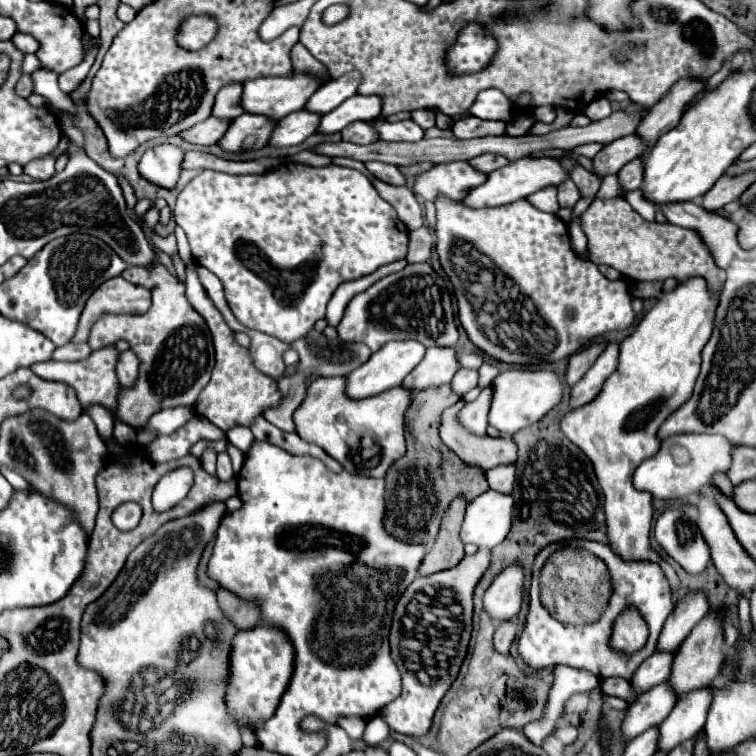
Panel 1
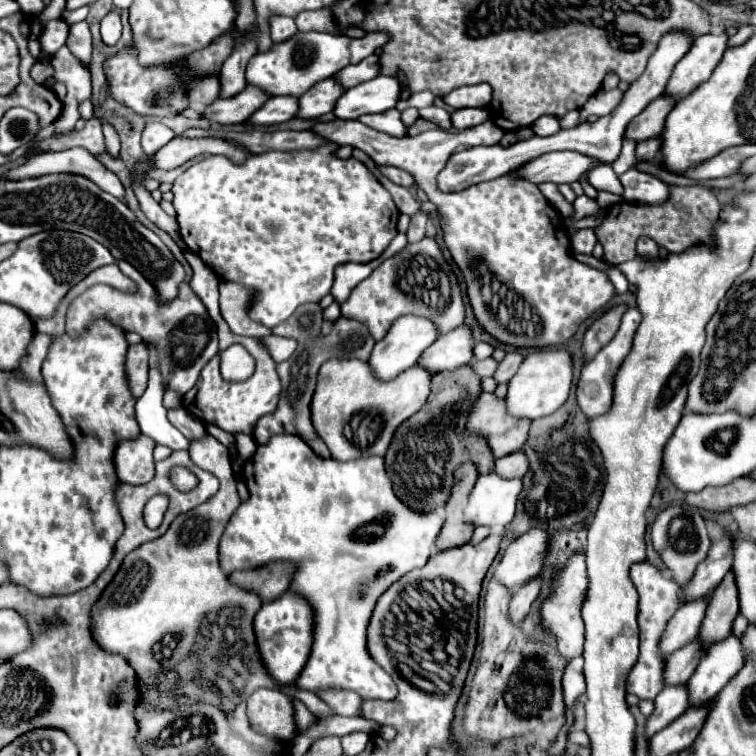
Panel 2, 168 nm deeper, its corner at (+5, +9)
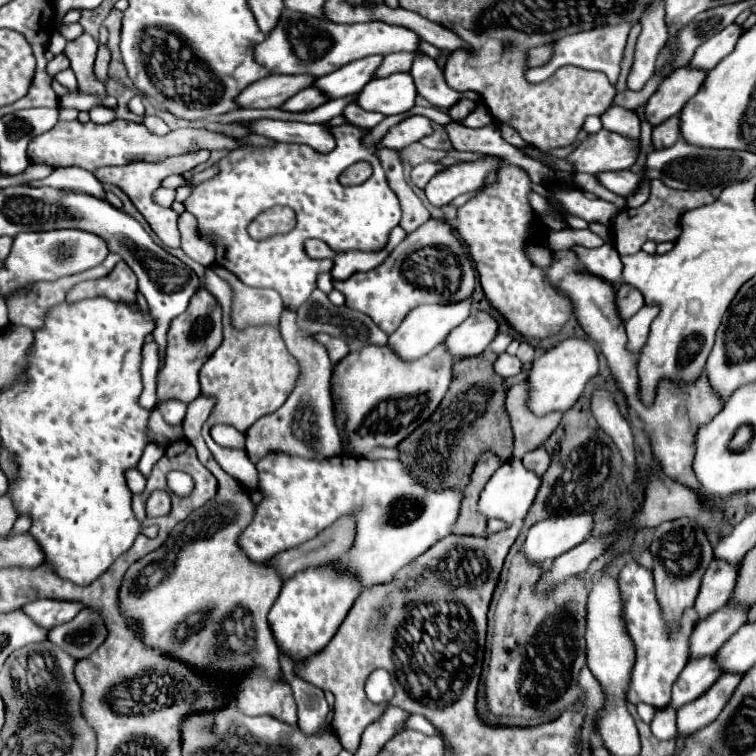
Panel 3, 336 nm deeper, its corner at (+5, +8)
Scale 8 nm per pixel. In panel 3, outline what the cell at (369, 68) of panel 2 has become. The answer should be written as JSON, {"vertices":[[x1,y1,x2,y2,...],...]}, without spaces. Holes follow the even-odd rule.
{"vertices":[[413,53,387,55,383,59,383,63,377,67,373,77,387,77,387,75,393,75,393,73,399,73,399,71,409,71,411,61,413,61]]}

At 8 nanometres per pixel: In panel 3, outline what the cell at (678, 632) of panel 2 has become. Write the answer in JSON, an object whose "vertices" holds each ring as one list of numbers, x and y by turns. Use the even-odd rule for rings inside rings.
{"vertices":[[713,559,707,573,703,575,701,589,699,589,699,595,693,605,699,615,699,621,705,619,707,615,711,615,713,611,719,611,721,607,725,607,725,603,731,597,733,585,735,585,737,567,739,567,739,563,729,567,729,563,721,563,721,561]]}

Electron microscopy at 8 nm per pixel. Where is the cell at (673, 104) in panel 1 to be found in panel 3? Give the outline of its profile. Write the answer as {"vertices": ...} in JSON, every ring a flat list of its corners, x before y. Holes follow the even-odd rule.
{"vertices":[[739,25,725,27,723,31,719,31,709,41,705,41,703,45,697,47,697,51,693,53,693,57,691,57,691,61,689,61,687,67,689,69,695,69,697,67,697,69,703,69,703,71,715,69,717,63,733,51,739,35,741,35]]}

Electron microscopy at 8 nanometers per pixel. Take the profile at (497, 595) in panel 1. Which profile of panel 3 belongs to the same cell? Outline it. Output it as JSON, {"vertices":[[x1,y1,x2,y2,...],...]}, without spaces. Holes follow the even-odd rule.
{"vertices":[[591,513,539,521,529,529,525,543,521,545,521,553,531,565,545,565,585,541,589,537,591,523]]}

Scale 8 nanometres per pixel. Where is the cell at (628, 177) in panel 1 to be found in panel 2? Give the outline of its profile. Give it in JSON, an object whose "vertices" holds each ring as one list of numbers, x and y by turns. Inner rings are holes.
{"vertices":[[651,138,637,144,637,158,639,160,655,160,661,148,661,138]]}

